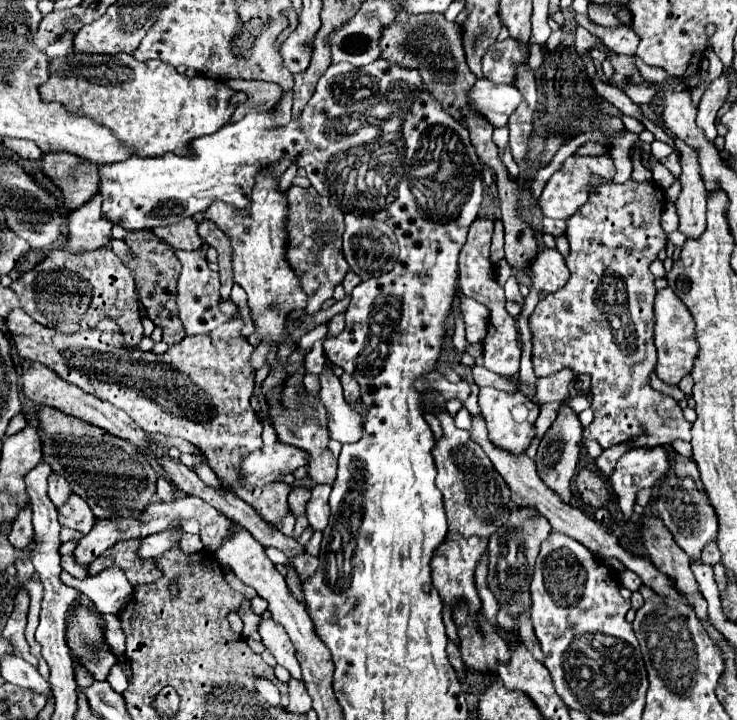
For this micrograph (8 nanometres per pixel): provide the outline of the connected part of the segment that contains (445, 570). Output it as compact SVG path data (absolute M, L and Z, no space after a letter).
M437 408L435 412L443 428L443 436L435 442L433 448L433 458L437 466L435 484L443 494L449 532L431 558L433 586L437 588L443 602L447 602L449 606L465 600L471 608L471 614L477 614L481 610L481 598L475 590L475 566L481 554L487 550L485 534L493 534L497 532L499 524L505 524L513 502L509 500L509 490L505 490L505 482L501 482L497 470L493 470L487 454L469 438L469 432L455 428L453 418L447 410Z

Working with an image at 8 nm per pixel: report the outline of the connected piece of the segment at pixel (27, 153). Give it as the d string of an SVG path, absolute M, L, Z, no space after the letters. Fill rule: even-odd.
M7 138L5 146L9 150L13 150L19 158L23 160L39 160L41 158L41 150L37 150L37 146L33 146L29 140L17 140L17 138Z

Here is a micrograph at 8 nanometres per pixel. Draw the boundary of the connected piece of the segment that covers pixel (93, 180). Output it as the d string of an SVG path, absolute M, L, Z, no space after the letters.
M49 152L41 158L41 172L53 180L55 186L63 192L63 210L73 212L81 208L85 202L89 202L97 194L97 168L91 166L91 162L79 162L77 156L61 154L61 152Z

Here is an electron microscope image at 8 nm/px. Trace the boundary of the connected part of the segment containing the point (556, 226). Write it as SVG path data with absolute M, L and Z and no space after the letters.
M543 218L543 232L557 236L557 234L565 234L565 220L551 220L551 218Z

